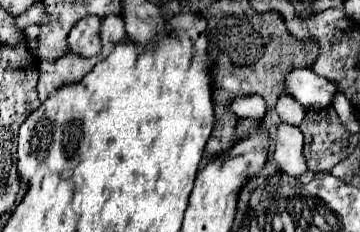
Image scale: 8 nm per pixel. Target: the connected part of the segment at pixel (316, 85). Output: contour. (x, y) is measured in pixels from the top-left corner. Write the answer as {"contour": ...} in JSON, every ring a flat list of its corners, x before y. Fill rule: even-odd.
{"contour":[[294,69,286,73,286,93,306,109,326,109,332,105,340,87,334,81,318,77,312,69]]}

